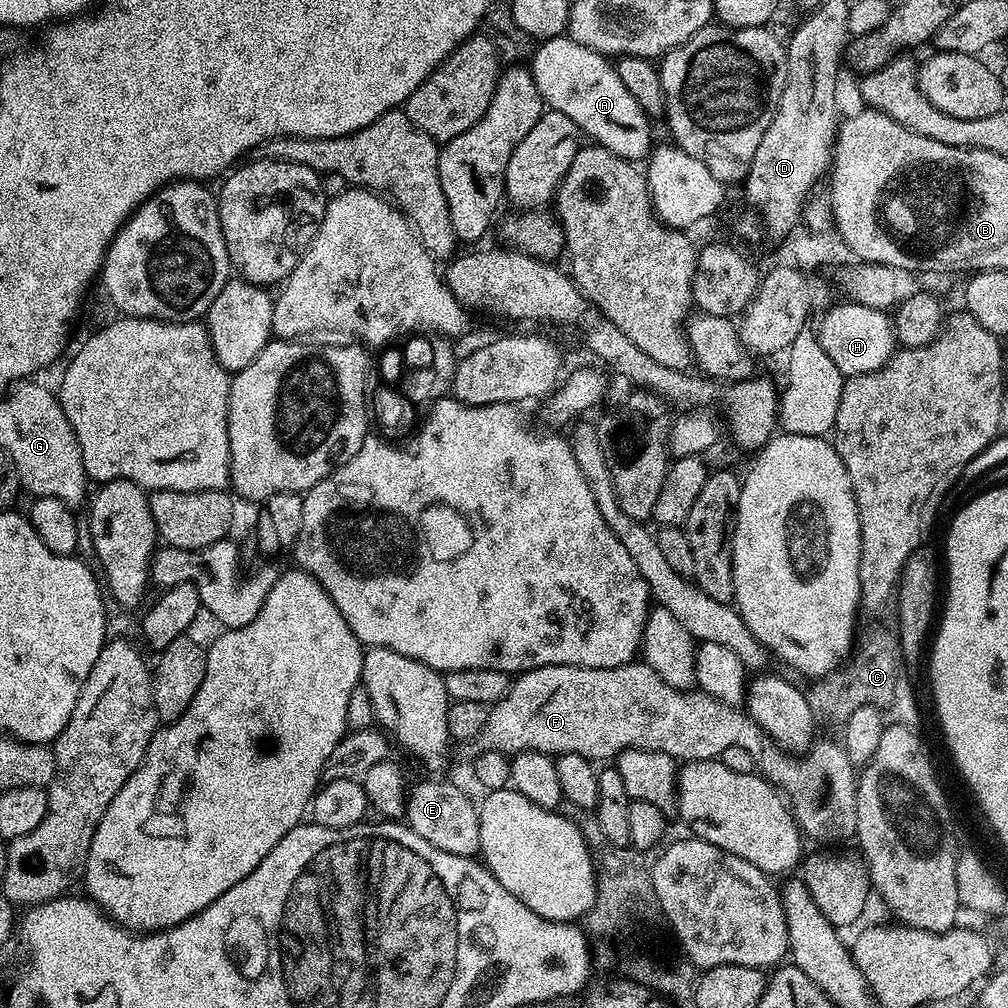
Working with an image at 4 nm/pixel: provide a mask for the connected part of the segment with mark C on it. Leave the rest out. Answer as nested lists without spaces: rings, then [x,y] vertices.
[[[876,628],[872,636],[864,640],[864,649],[855,653],[856,661],[852,665],[841,667],[831,676],[822,676],[807,685],[804,697],[810,702],[810,710],[817,721],[824,718],[843,722],[862,706],[872,704],[887,714],[897,724],[915,725],[920,716],[920,708],[916,705],[916,692],[912,689],[912,680],[908,677],[909,665],[904,662],[900,633],[888,628]]]

